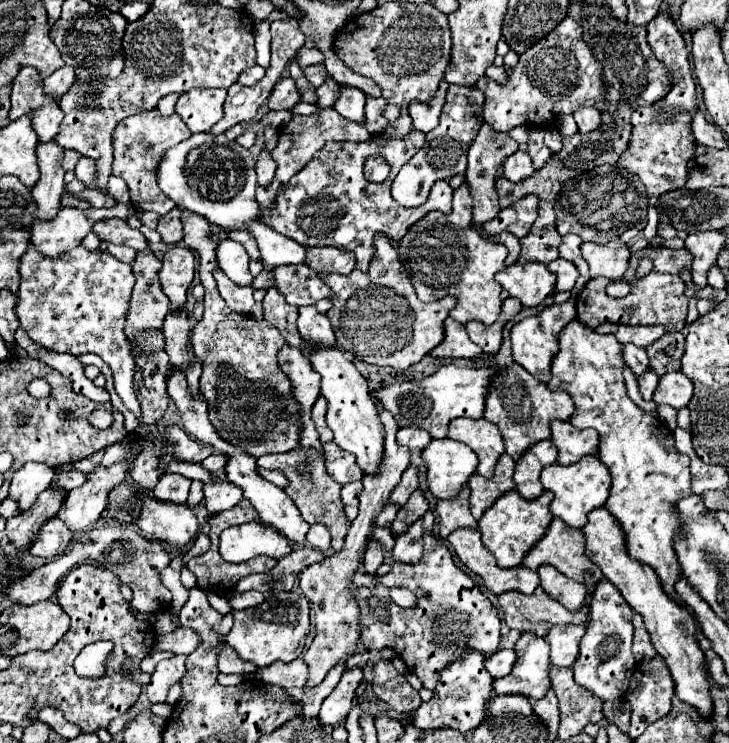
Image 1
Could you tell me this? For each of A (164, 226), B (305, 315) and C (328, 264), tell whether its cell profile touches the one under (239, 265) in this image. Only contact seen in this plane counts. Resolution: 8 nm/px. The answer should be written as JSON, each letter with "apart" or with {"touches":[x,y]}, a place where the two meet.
{"A":"apart","B":"apart","C":"apart"}

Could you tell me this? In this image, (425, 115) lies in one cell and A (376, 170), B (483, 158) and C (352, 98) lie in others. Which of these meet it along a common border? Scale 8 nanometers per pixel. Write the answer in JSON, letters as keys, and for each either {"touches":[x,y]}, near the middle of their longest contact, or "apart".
{"A":"apart","B":"apart","C":"apart"}

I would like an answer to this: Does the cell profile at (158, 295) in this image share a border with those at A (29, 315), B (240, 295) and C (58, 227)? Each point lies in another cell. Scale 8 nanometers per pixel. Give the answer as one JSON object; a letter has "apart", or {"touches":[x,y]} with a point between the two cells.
{"A":{"touches":[128,304]},"B":"apart","C":"apart"}

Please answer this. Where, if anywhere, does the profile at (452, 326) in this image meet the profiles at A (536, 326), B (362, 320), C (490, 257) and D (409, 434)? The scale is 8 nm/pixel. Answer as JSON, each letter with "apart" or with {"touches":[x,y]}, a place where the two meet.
{"A":"apart","B":{"touches":[443,337]},"C":{"touches":[457,320]},"D":"apart"}

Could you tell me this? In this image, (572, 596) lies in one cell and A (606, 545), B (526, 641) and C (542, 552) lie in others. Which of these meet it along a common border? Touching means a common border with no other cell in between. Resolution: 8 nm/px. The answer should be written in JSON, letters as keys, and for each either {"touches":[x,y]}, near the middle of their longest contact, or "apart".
{"A":"apart","B":"apart","C":{"touches":[563,574]}}

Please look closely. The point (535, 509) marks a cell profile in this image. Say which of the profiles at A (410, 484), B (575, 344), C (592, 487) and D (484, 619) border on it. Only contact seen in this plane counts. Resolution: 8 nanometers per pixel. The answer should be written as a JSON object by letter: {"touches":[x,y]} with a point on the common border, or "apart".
{"A":"apart","B":"apart","C":{"touches":[550,502]},"D":"apart"}

